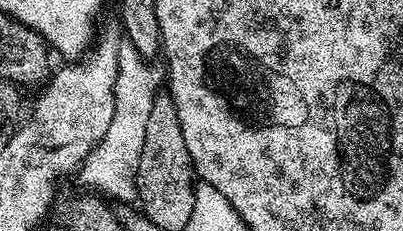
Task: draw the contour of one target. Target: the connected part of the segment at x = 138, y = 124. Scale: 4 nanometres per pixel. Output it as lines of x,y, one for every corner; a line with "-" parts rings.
122,40
117,52
115,115
111,115
111,127
107,127
107,135
103,135
101,142
87,155
79,170
79,178
89,188
86,190
117,203
134,200
139,155
143,155
143,138
147,136
147,119
151,115
151,103
155,103
159,92
157,84
163,81
162,66
160,69
145,61
148,60
132,41

